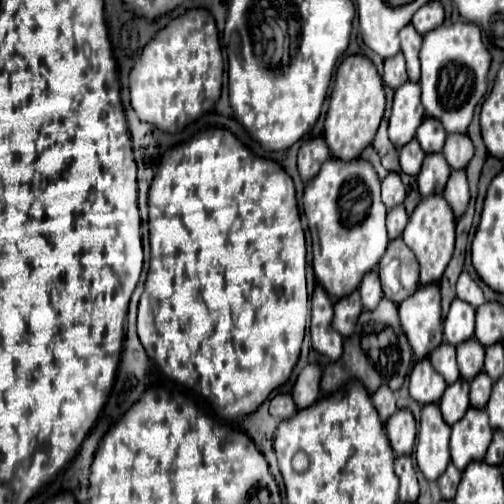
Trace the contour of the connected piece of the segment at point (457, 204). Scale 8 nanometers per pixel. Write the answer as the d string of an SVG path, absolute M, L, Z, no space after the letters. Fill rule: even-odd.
M463 170L451 172L443 196L445 196L449 208L453 210L455 218L461 218L467 210L467 204L469 204L469 184L467 184L467 176Z

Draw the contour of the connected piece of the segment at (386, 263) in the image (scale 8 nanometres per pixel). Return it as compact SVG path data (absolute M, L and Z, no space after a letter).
M401 238L389 242L387 252L379 262L379 276L385 298L395 304L401 304L419 288L419 264Z

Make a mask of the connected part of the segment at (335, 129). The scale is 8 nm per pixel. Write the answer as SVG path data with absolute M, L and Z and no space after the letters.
M361 54L347 56L335 78L335 90L331 92L329 112L325 120L325 140L331 150L331 154L339 160L355 160L361 156L361 152L373 142L375 132L381 124L385 112L385 92L383 92L383 80L377 74L377 68L373 62Z

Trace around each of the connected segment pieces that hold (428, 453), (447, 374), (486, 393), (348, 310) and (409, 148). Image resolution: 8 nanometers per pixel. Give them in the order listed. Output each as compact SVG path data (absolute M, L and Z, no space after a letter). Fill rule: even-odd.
M423 406L415 458L419 470L429 482L437 480L449 464L449 434L451 428L445 424L439 406Z
M443 342L439 348L435 348L435 352L429 354L429 360L433 364L433 368L445 378L447 384L453 384L455 380L459 380L459 368L455 362L455 348L447 342Z
M481 372L471 382L471 406L473 408L485 408L489 396L491 396L491 388L493 388L493 380L485 372Z
M357 290L353 294L337 300L335 302L335 316L333 316L335 330L345 338L351 336L351 328L355 328L355 320L359 318L359 312L363 312L363 304L361 304Z
M413 138L407 146L403 146L399 150L399 154L401 154L401 158L399 158L401 160L401 170L409 176L417 176L419 170L421 170L423 158L425 158L425 152L421 150L419 142Z

